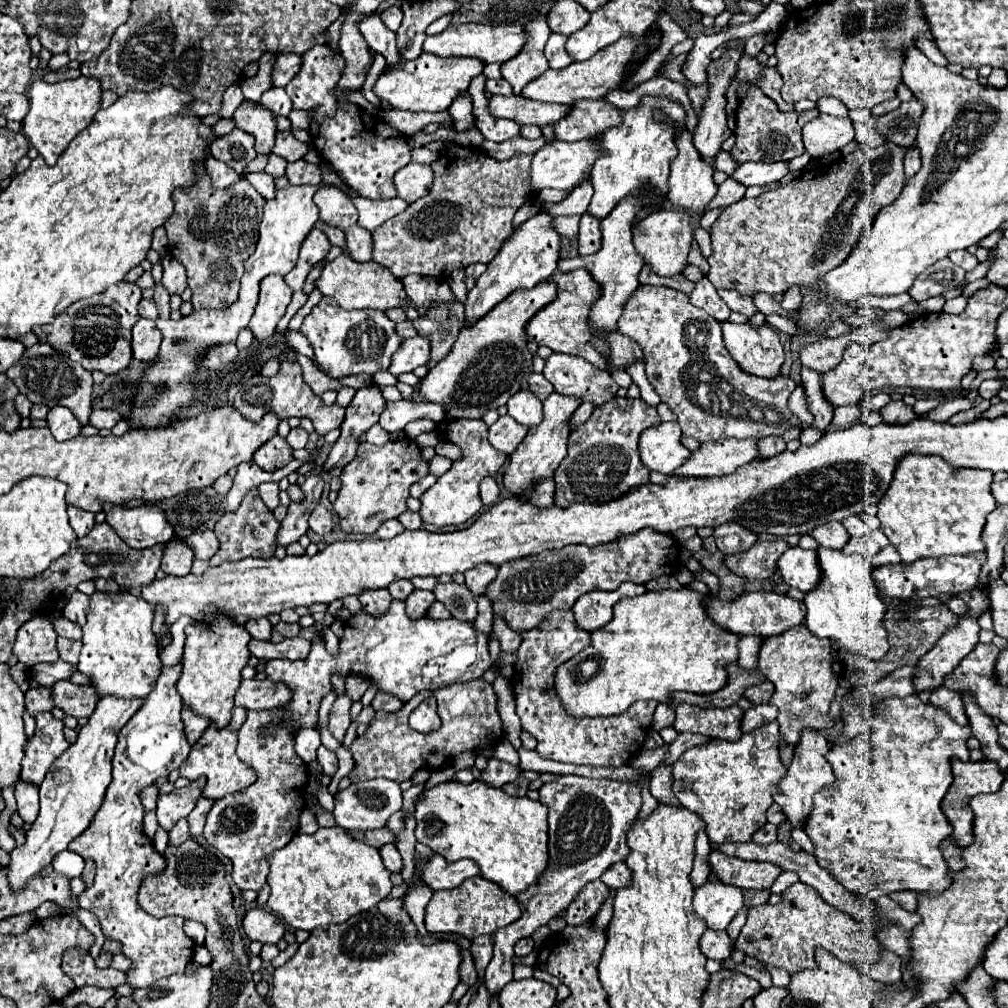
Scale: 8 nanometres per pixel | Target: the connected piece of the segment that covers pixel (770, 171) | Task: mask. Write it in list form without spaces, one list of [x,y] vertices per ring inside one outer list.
[[[778,161],[778,163],[742,163],[738,165],[736,173],[732,175],[732,179],[736,179],[738,183],[750,187],[750,185],[768,185],[774,183],[778,179],[782,179],[784,175],[788,175],[788,163],[786,161]]]

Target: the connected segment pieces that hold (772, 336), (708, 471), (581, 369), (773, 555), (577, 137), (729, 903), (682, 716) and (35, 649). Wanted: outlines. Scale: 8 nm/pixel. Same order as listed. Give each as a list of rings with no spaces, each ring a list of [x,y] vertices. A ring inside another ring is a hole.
[[[720,323],[724,333],[724,345],[732,359],[752,375],[772,379],[780,373],[784,363],[784,351],[778,335],[768,325],[754,327],[750,323]]]
[[[720,439],[702,443],[696,453],[676,471],[680,477],[728,475],[736,467],[758,457],[756,439]]]
[[[552,353],[546,359],[542,375],[554,385],[554,391],[562,395],[576,395],[582,401],[602,405],[616,395],[618,385],[608,371],[598,369],[582,357]]]
[[[758,541],[748,549],[746,553],[724,557],[730,571],[734,571],[740,577],[750,579],[766,579],[774,573],[778,557],[788,549],[784,541]]]
[[[580,99],[570,105],[570,111],[556,121],[554,135],[560,141],[582,141],[602,135],[606,129],[620,125],[618,109],[606,99]]]
[[[706,881],[694,893],[694,913],[706,921],[710,929],[722,931],[728,927],[732,917],[744,905],[744,893],[740,887]]]
[[[680,703],[674,711],[676,711],[674,727],[680,733],[692,731],[692,733],[710,735],[716,739],[726,739],[726,741],[736,741],[742,735],[740,721],[744,711],[738,705],[726,707],[726,709],[718,709],[718,707],[700,709],[696,705]]]
[[[36,615],[18,629],[14,655],[26,667],[38,665],[42,661],[58,661],[56,639],[58,635],[54,631],[52,619],[48,615]]]

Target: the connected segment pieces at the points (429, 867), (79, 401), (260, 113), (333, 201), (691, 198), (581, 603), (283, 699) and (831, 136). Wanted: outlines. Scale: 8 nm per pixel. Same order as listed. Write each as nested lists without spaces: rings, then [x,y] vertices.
[[[432,853],[430,857],[416,857],[416,865],[422,871],[422,879],[432,889],[454,889],[464,879],[480,875],[480,869],[470,859],[462,859],[456,863],[446,863],[444,857]]]
[[[38,343],[28,347],[22,359],[12,369],[8,369],[6,375],[16,383],[20,393],[28,395],[32,403],[44,403],[48,407],[64,405],[74,413],[80,425],[88,425],[88,417],[92,413],[92,375],[82,365],[70,361],[66,355],[56,353],[56,349],[50,345]]]
[[[246,101],[234,111],[234,123],[238,129],[250,133],[256,143],[254,149],[258,155],[270,155],[276,135],[274,115],[264,107],[250,107]]]
[[[324,183],[316,191],[314,201],[320,209],[320,219],[332,227],[346,231],[350,225],[354,225],[358,221],[358,213],[354,209],[352,201],[348,199],[348,195],[334,185]]]
[[[686,129],[678,135],[676,147],[678,147],[678,155],[672,161],[672,169],[670,169],[670,177],[668,177],[668,195],[666,197],[674,207],[682,207],[690,215],[702,215],[706,211],[708,203],[716,197],[716,183],[712,179],[714,169],[700,159],[700,153],[692,145],[692,135]]]
[[[622,583],[616,591],[586,593],[572,607],[576,625],[588,633],[592,633],[594,629],[602,629],[604,625],[608,625],[608,621],[612,617],[612,607],[618,599],[636,597],[642,593],[646,593],[646,587],[636,585],[636,583]]]
[[[270,679],[242,681],[236,691],[236,705],[244,709],[272,709],[290,701],[292,693],[284,683],[272,683]]]
[[[818,115],[802,129],[804,147],[812,155],[812,159],[820,159],[832,151],[840,151],[846,143],[854,139],[854,127],[850,117],[832,117]]]

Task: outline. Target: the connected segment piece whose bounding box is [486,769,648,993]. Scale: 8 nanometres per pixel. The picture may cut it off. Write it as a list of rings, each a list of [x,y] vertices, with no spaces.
[[[638,769],[638,775],[638,781],[556,775],[554,781],[548,781],[540,787],[540,801],[548,807],[550,861],[540,881],[516,897],[522,907],[522,917],[512,925],[500,927],[496,933],[492,933],[494,955],[486,967],[486,985],[490,993],[498,993],[508,981],[512,981],[514,945],[520,941],[520,937],[530,937],[560,909],[566,909],[584,885],[596,881],[610,865],[626,859],[626,831],[642,807],[642,789],[648,771]]]

